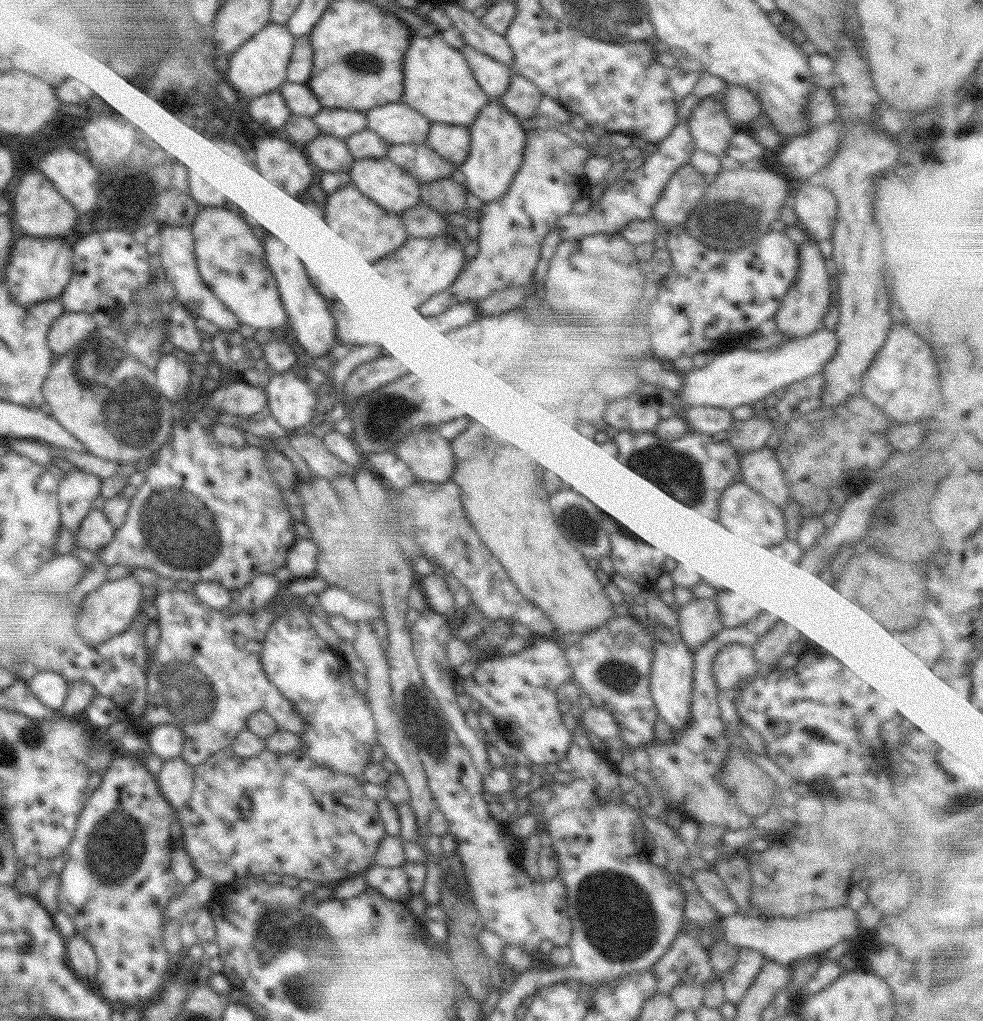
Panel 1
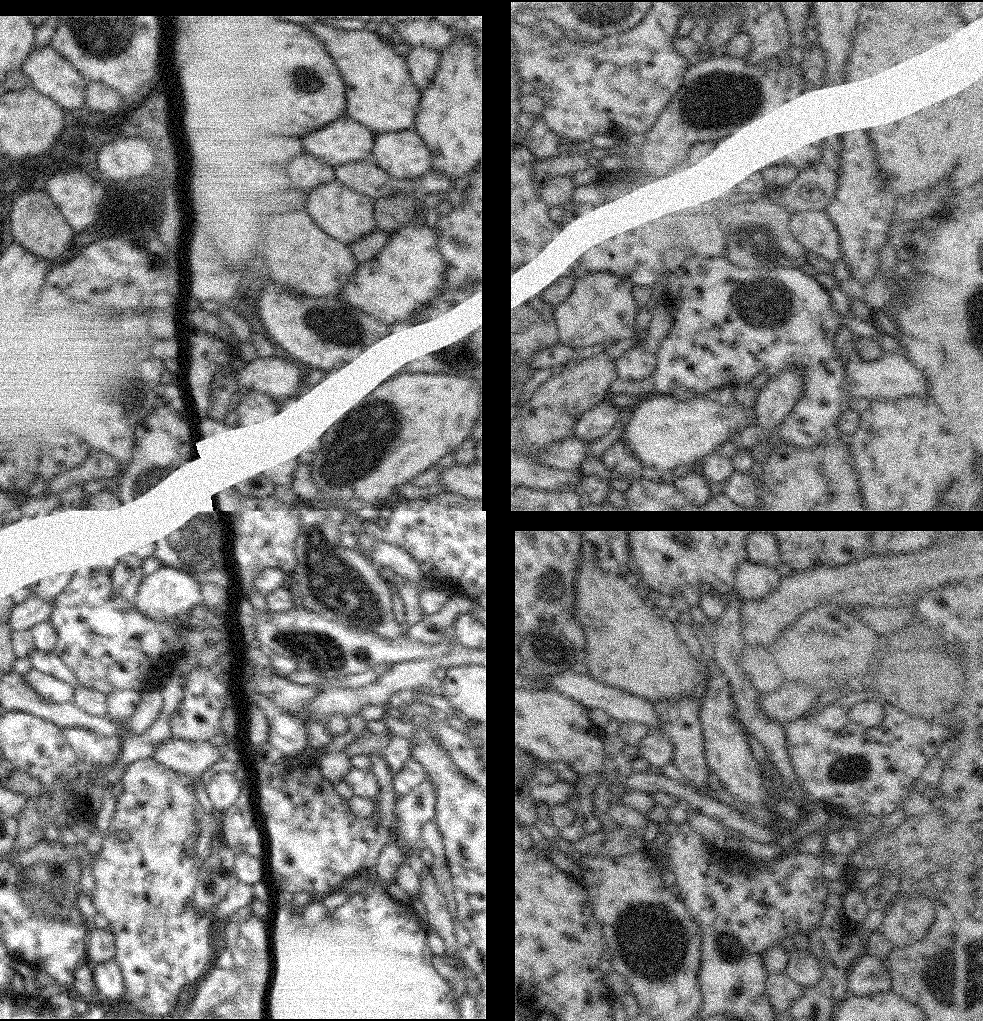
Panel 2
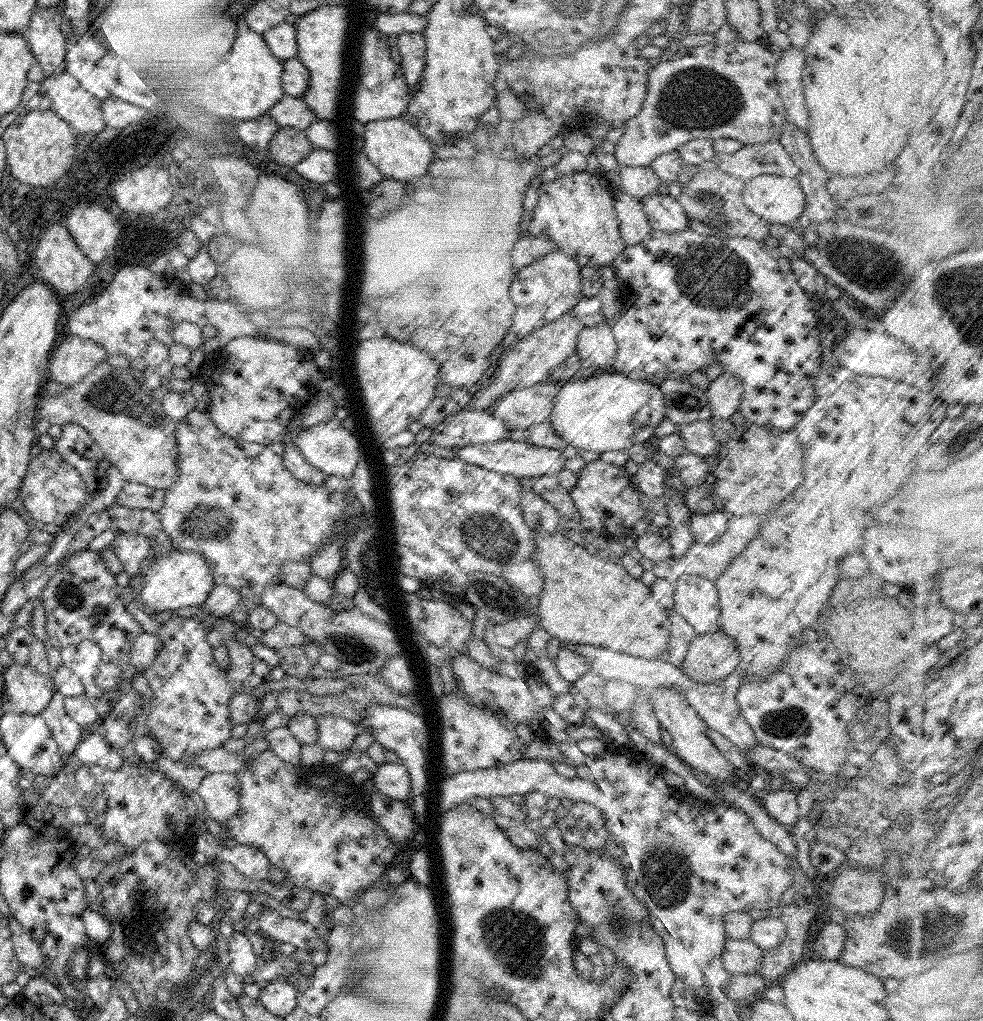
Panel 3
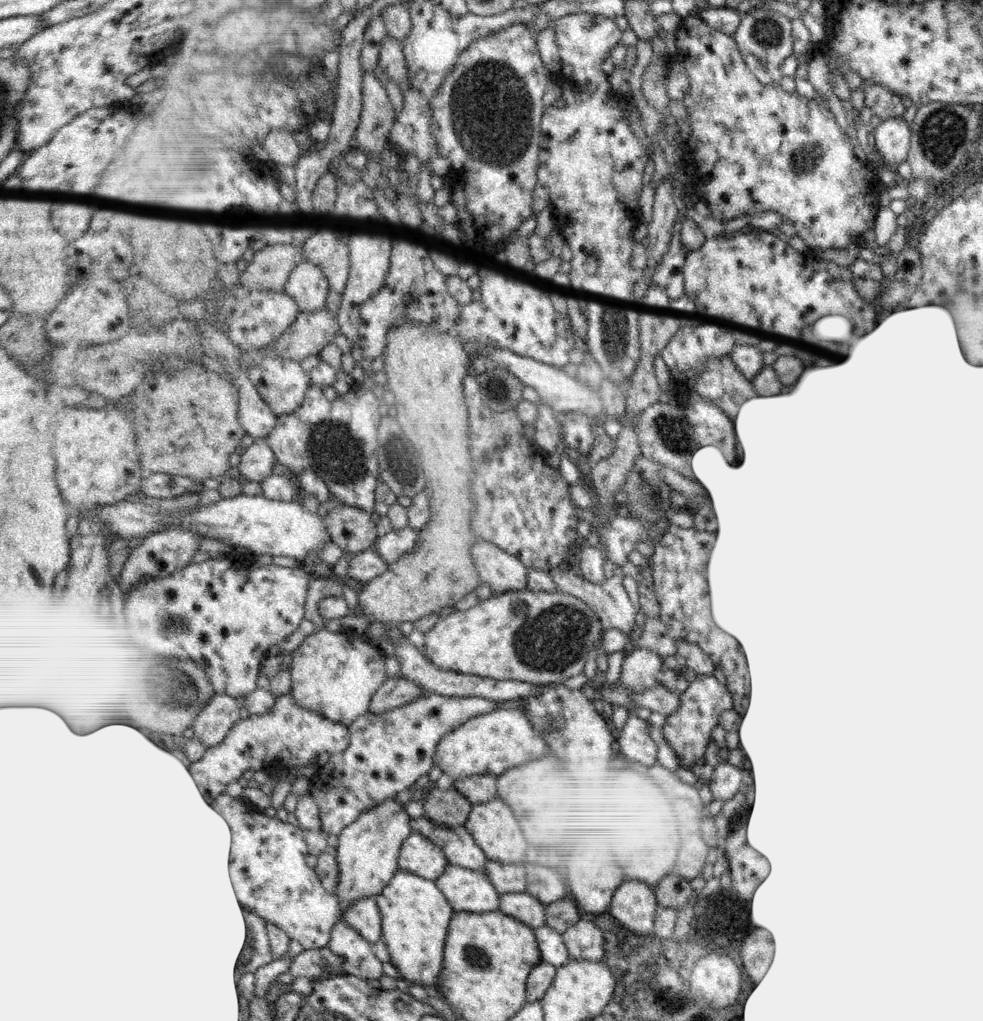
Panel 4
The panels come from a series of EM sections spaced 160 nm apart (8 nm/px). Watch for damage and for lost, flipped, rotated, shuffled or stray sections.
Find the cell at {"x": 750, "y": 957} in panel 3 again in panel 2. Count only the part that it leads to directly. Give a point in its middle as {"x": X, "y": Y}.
{"x": 783, "y": 992}

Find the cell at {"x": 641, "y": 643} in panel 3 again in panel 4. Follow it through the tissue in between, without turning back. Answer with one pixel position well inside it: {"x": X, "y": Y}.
{"x": 425, "y": 368}

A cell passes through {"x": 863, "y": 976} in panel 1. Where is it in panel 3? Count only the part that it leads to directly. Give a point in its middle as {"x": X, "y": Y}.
{"x": 839, "y": 1006}

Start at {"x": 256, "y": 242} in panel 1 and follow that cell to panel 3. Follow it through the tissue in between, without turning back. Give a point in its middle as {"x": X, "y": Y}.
{"x": 254, "y": 273}

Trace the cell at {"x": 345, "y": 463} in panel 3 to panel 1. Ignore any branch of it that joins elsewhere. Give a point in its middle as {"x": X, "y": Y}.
{"x": 290, "y": 401}

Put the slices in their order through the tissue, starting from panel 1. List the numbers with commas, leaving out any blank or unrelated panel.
1, 4, 2, 3

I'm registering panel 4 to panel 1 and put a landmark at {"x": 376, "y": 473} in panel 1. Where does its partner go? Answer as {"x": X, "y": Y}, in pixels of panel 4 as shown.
{"x": 569, "y": 588}

